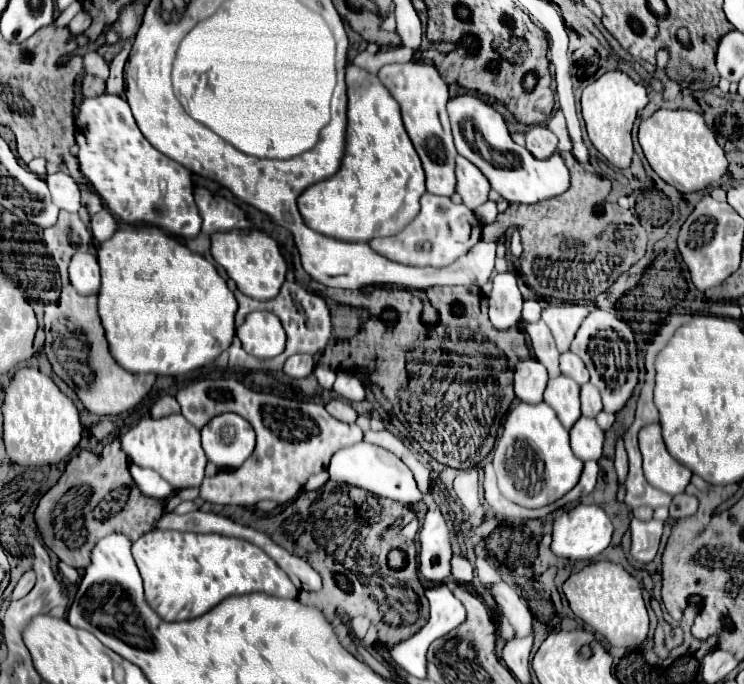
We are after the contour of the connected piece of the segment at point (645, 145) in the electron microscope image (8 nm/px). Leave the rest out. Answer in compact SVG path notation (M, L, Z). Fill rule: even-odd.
M658 109L652 117L640 123L638 141L650 167L680 193L702 191L710 183L722 179L722 175L728 171L728 159L700 113L686 109Z

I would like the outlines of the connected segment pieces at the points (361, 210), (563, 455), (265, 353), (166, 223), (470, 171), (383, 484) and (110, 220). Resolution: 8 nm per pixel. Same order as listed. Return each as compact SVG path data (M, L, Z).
M348 65L348 129L342 167L330 179L310 185L298 197L304 223L326 237L370 243L376 237L398 235L420 213L420 197L426 193L424 169L404 131L398 103L376 75Z
M518 403L510 409L508 419L512 419L512 423L520 427L520 435L528 435L528 443L536 447L536 451L532 451L532 447L516 443L512 435L504 439L504 447L500 447L500 443L494 445L492 463L498 475L498 483L504 483L504 487L508 487L508 499L528 509L538 509L562 499L580 481L584 463L572 453L570 433L562 427L554 409L548 407L546 403L538 405Z
M270 311L250 313L246 321L238 327L236 335L242 341L244 351L260 359L280 355L286 343L284 327L280 319L276 319L276 315L272 315Z
M98 95L92 99L84 99L80 111L76 115L76 143L80 147L78 163L84 177L90 181L94 191L106 201L108 209L118 215L124 223L148 223L164 229L174 237L196 237L202 227L202 219L192 195L192 179L190 171L180 163L168 159L164 153L156 151L150 141L138 131L138 125L132 117L130 105L120 95Z
M462 155L456 157L456 177L458 177L456 191L462 195L466 207L476 209L488 201L488 191L490 191L488 179L474 163L470 163Z
M360 441L356 445L344 447L344 449L334 453L332 465L330 465L330 475L338 483L356 485L356 487L362 487L362 489L366 489L366 491L370 491L374 495L382 495L382 497L390 497L390 499L414 505L414 503L418 503L422 499L422 493L418 491L418 487L414 483L412 471L406 465L404 467L402 465L404 465L402 459L398 459L394 453L390 453L390 451L386 451L386 449L378 447L378 445Z
M102 209L102 211L98 211L96 215L94 215L94 239L96 241L108 241L114 233L116 233L116 229L118 229L118 221L114 219L114 215L108 211L108 209Z

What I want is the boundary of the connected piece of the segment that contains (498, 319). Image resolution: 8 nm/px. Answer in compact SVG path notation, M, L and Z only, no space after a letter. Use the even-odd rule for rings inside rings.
M506 271L506 273L496 273L492 279L492 295L490 295L490 321L496 329L508 329L520 321L520 311L522 311L522 295L516 285L516 275Z

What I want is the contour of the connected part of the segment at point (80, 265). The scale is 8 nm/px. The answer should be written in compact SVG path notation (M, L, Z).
M76 253L72 257L70 283L80 295L96 295L100 291L100 267L92 253Z

